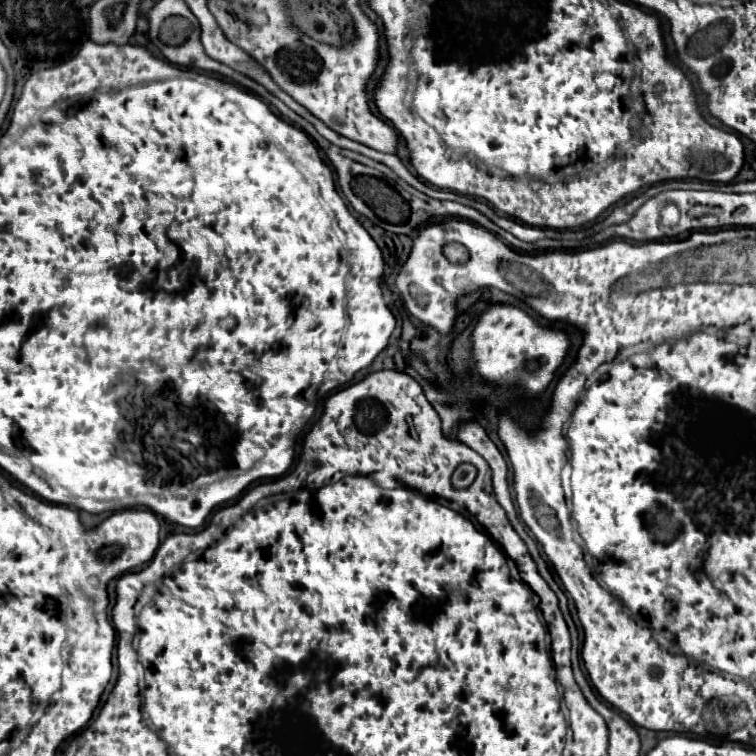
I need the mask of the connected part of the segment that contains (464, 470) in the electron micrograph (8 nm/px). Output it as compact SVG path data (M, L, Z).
M461 463L461 465L457 465L457 469L453 471L453 477L451 477L453 487L465 489L465 487L469 487L473 481L475 481L475 465L471 465L471 463Z

